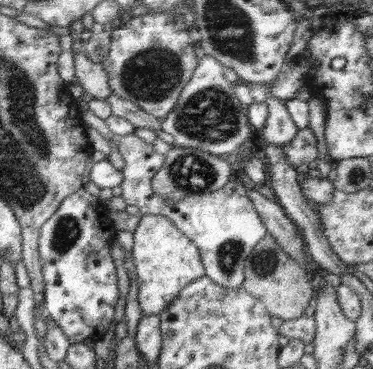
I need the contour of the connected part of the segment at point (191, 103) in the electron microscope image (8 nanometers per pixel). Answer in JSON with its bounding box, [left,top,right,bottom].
[160,56,254,156]

